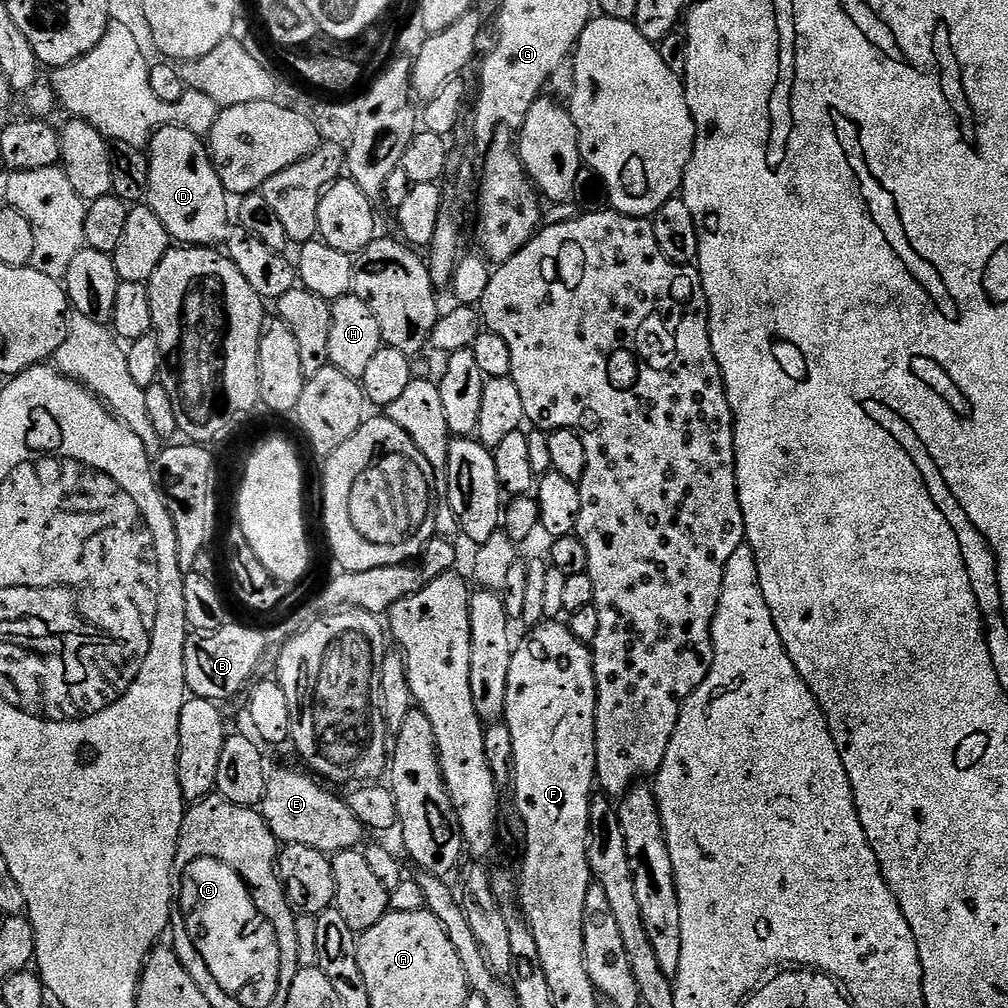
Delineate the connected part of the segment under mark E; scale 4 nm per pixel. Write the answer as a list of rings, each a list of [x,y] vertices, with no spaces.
[[[292,768],[276,773],[273,771],[269,775],[262,805],[262,815],[268,829],[281,845],[310,846],[325,854],[357,847],[361,843],[359,840],[366,835],[366,829],[350,810],[347,799],[340,797],[339,800],[334,793],[323,788],[325,785],[319,779],[308,776]]]

